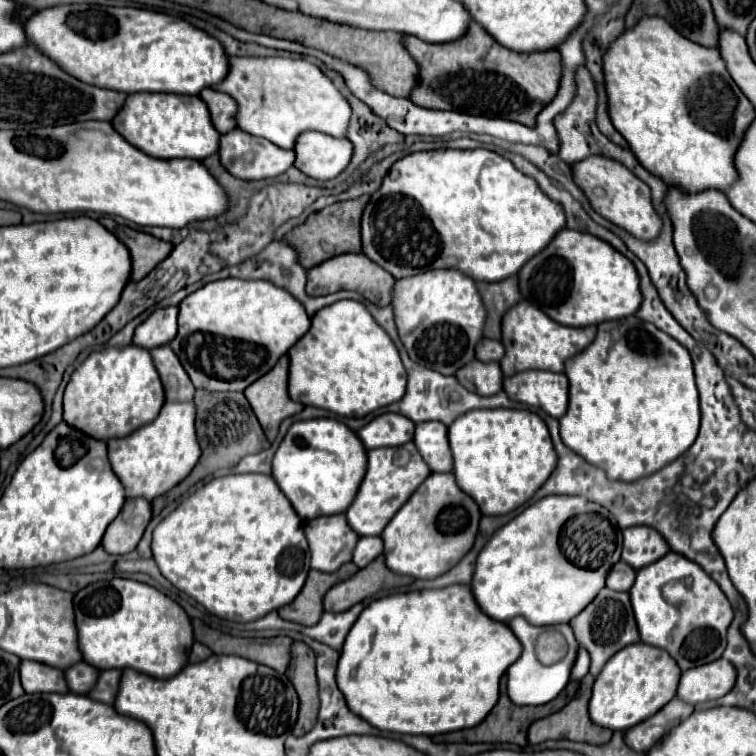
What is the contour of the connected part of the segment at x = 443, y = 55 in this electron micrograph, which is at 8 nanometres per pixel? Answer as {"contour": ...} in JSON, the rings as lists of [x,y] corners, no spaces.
{"contour":[[[475,23],[461,41],[451,41],[451,43],[443,43],[441,47],[435,47],[417,37],[407,37],[405,47],[421,67],[419,85],[413,89],[411,99],[415,105],[425,109],[457,111],[457,113],[481,115],[481,117],[499,117],[531,127],[533,123],[537,123],[537,113],[541,113],[541,109],[545,109],[545,105],[553,101],[561,83],[561,55],[557,51],[529,53],[529,55],[515,53],[499,45],[479,23]]]}

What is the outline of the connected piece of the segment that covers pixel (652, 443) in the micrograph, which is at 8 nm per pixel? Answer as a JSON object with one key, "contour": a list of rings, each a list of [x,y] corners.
{"contour":[[[635,315],[601,323],[593,345],[565,363],[565,375],[569,379],[569,409],[559,419],[561,439],[587,463],[601,467],[611,481],[633,483],[657,473],[681,457],[699,433],[699,393],[687,349]]]}

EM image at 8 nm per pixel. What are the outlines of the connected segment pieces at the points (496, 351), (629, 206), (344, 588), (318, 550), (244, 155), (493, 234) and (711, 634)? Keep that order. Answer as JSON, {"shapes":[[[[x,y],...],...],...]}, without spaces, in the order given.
{"shapes":[[[[481,339],[477,345],[477,359],[479,361],[501,361],[505,349],[501,345],[501,341],[493,341],[493,339]]],[[[593,155],[589,159],[575,163],[573,175],[575,175],[575,183],[585,191],[587,199],[591,201],[591,207],[607,221],[629,231],[633,237],[641,241],[653,241],[661,233],[663,221],[653,209],[651,189],[639,177],[635,177],[625,165],[607,157]]],[[[377,557],[365,569],[357,571],[353,577],[331,587],[323,599],[323,609],[325,611],[347,611],[355,603],[361,603],[365,597],[371,597],[373,593],[381,591],[385,585],[399,587],[411,581],[413,581],[411,577],[401,577],[401,575],[391,573],[385,567],[385,559]]],[[[343,513],[305,521],[305,537],[311,549],[311,569],[333,573],[351,561],[359,535],[347,525]]],[[[233,129],[225,135],[221,135],[219,141],[219,157],[223,167],[233,173],[239,179],[247,179],[247,181],[257,181],[257,179],[273,179],[281,173],[285,173],[289,167],[293,167],[295,161],[295,153],[293,151],[285,151],[279,149],[277,145],[273,145],[267,139],[261,137],[253,137],[249,133],[245,133],[243,129]]],[[[437,149],[437,151],[421,151],[421,153],[411,153],[403,159],[399,159],[391,171],[387,173],[387,177],[383,179],[383,185],[379,191],[375,191],[371,195],[371,201],[367,203],[365,211],[363,211],[363,219],[361,219],[361,235],[363,235],[363,253],[373,259],[377,265],[381,265],[383,269],[387,269],[395,279],[403,279],[403,277],[413,277],[417,273],[425,273],[429,269],[459,269],[461,273],[473,277],[475,281],[503,281],[505,277],[517,275],[517,269],[521,269],[521,265],[525,265],[525,261],[529,261],[529,257],[535,257],[537,253],[541,253],[541,249],[545,249],[545,245],[549,245],[549,241],[553,241],[553,237],[565,229],[565,213],[563,207],[549,199],[541,187],[535,183],[535,179],[531,179],[529,175],[521,173],[511,161],[507,161],[505,157],[501,157],[495,151],[487,151],[487,149],[473,149],[473,151],[459,151],[459,149]]],[[[669,551],[659,561],[639,569],[635,585],[629,589],[629,595],[631,595],[631,605],[633,605],[641,641],[647,645],[665,649],[677,661],[681,671],[717,661],[721,657],[721,653],[725,651],[725,645],[727,645],[725,633],[733,619],[733,609],[731,609],[725,593],[719,589],[719,585],[697,563],[689,561],[687,557]]]]}

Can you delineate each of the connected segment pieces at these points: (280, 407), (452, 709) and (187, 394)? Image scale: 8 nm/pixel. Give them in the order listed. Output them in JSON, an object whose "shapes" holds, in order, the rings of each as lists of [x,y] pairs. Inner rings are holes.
{"shapes":[[[[285,355],[265,377],[257,379],[253,385],[249,385],[249,389],[245,389],[245,397],[251,403],[269,441],[277,437],[279,423],[285,417],[291,417],[303,409],[301,403],[291,401],[287,393],[287,377],[289,357]]],[[[449,585],[443,589],[425,589],[425,591],[413,591],[413,593],[401,593],[401,595],[389,595],[381,597],[373,603],[369,603],[359,619],[353,623],[351,631],[347,633],[347,639],[341,649],[339,665],[337,665],[337,685],[353,713],[357,713],[361,719],[369,721],[373,727],[381,731],[393,731],[393,733],[409,733],[409,735],[437,735],[437,733],[449,733],[449,731],[459,731],[459,729],[469,729],[479,725],[487,713],[495,707],[499,699],[499,681],[501,675],[507,671],[511,663],[517,661],[521,655],[521,643],[513,635],[507,623],[499,623],[483,615],[473,599],[471,587],[469,585]]],[[[169,345],[155,347],[151,351],[151,357],[153,357],[153,363],[159,371],[161,381],[163,381],[167,401],[189,401],[189,399],[193,399],[195,387],[189,381],[189,375],[181,367],[173,349]]]]}

